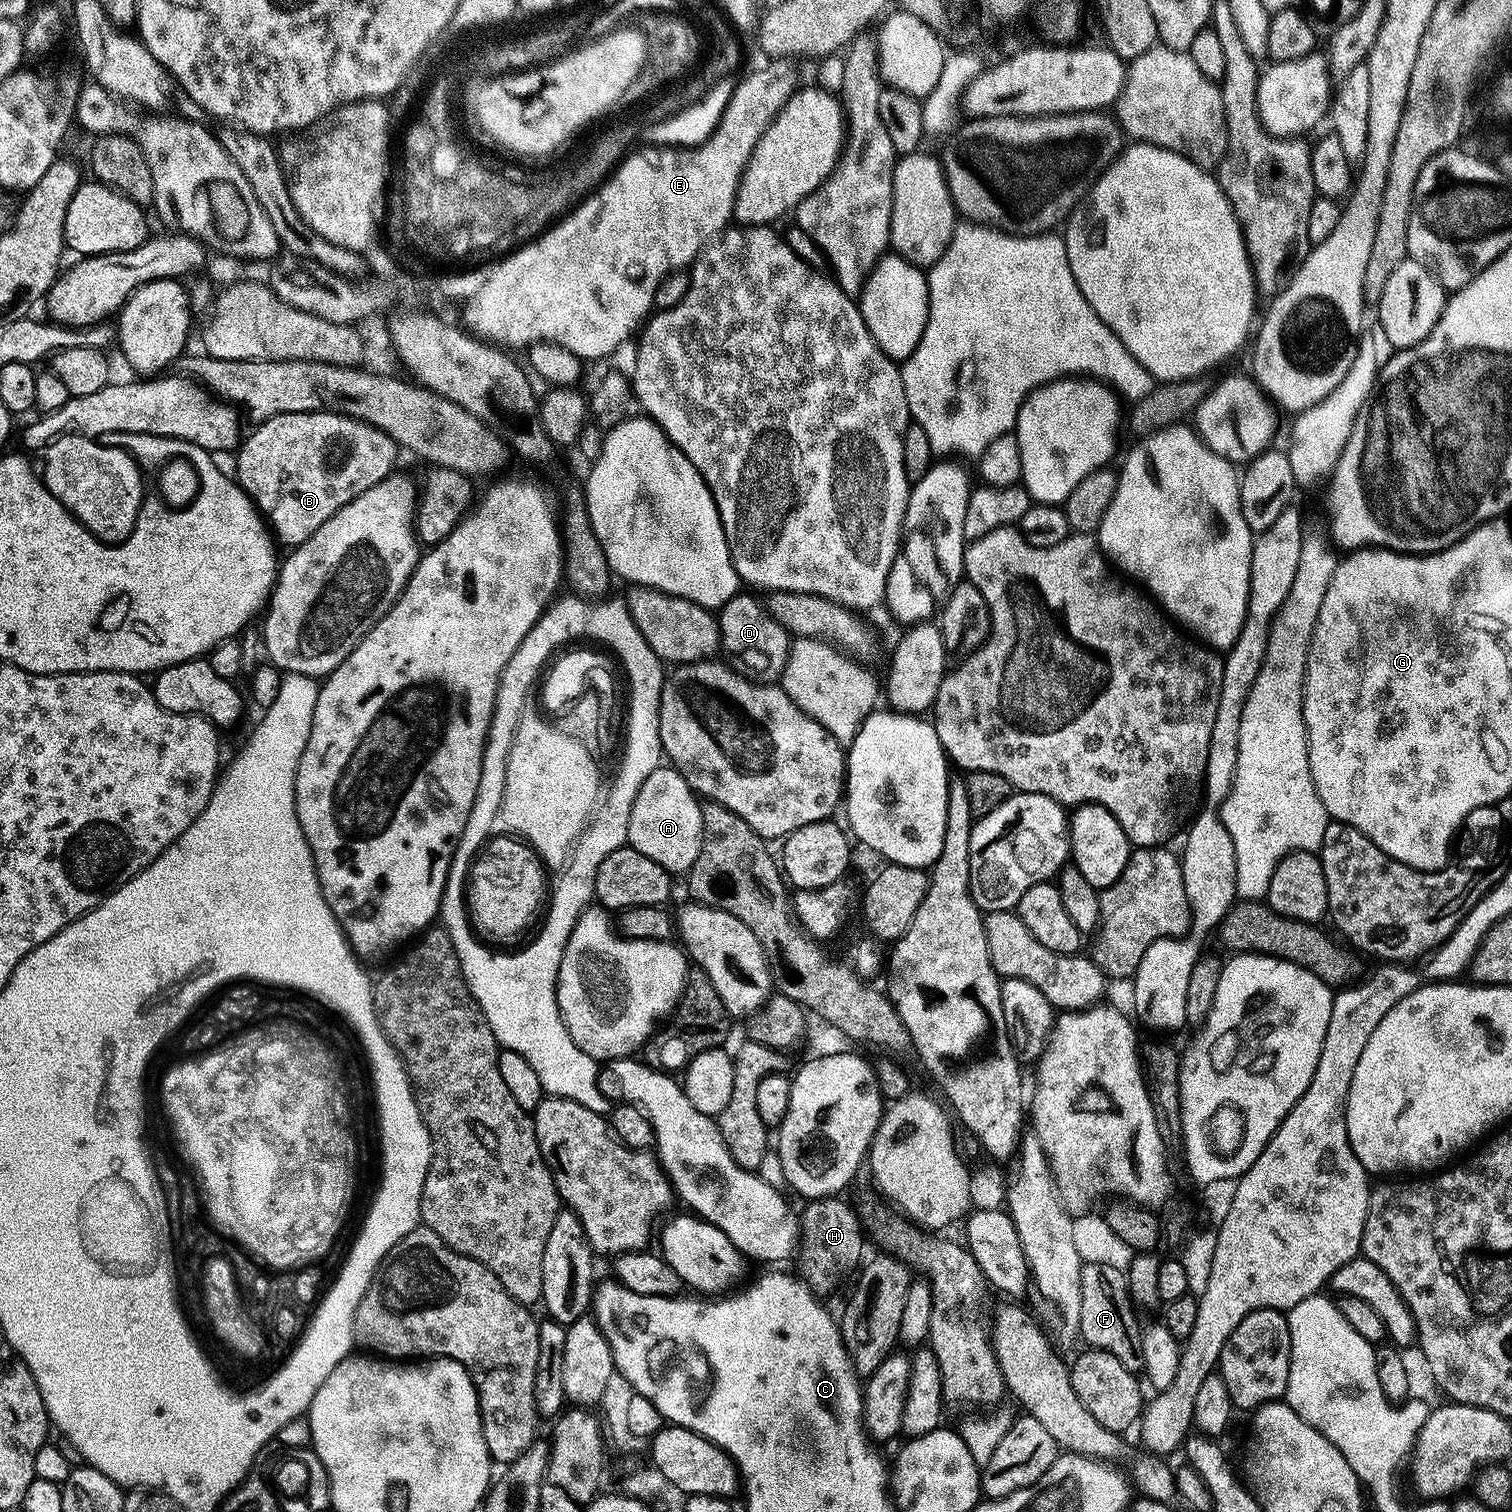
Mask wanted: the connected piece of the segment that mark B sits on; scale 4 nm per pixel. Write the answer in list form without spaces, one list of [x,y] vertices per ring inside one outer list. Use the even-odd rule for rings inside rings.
[[[339,412],[286,414],[270,418],[255,430],[235,457],[234,476],[260,509],[275,539],[288,550],[301,548],[344,506],[398,468],[398,446],[385,432]]]

